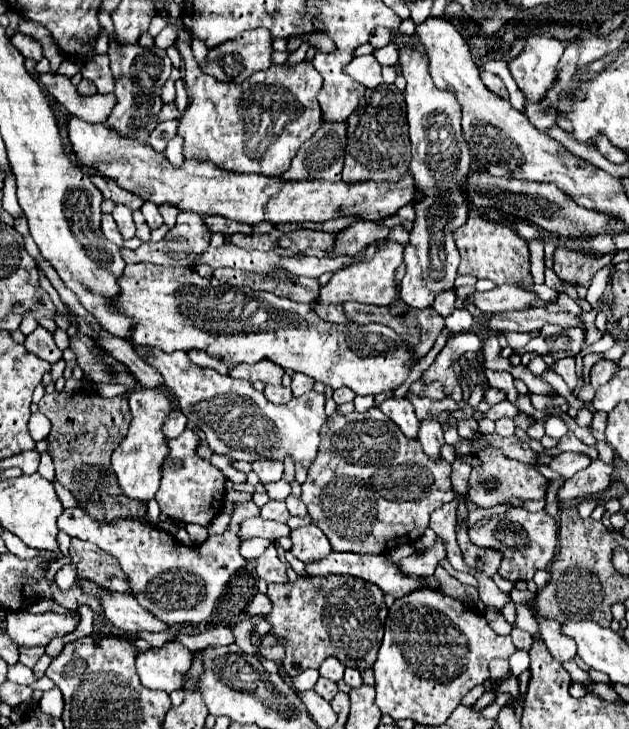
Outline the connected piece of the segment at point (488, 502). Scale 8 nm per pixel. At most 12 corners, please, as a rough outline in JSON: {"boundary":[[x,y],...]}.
{"boundary":[[489,445],[475,457],[467,493],[477,507],[543,499],[537,467]]}

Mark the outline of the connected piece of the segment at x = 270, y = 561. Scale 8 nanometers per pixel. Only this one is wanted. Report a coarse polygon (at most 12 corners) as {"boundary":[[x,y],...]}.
{"boundary":[[275,547],[257,559],[257,575],[267,583],[287,583],[287,563]]}

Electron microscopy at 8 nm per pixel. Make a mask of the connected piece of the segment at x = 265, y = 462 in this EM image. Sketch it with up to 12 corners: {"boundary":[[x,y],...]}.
{"boundary":[[259,459],[251,467],[261,483],[279,481],[283,463],[277,459]]}

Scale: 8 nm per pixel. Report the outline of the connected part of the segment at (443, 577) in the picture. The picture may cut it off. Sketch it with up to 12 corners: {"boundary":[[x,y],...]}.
{"boundary":[[440,565],[434,576],[444,594],[479,600],[476,587],[460,583]]}

